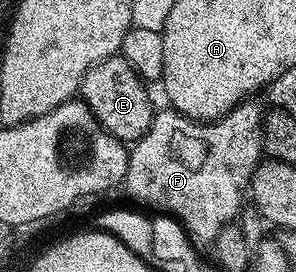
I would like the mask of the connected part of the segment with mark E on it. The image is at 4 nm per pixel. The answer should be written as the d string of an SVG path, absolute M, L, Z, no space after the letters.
M115 55L87 71L82 80L80 97L102 128L123 143L133 143L146 134L156 112L156 105L150 102L150 93L146 89L149 89L147 82L139 77L125 57Z

